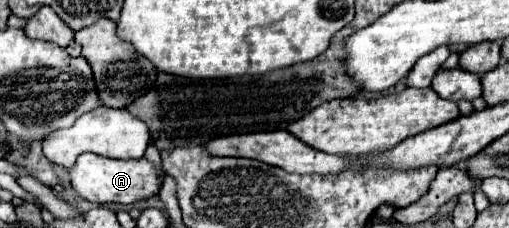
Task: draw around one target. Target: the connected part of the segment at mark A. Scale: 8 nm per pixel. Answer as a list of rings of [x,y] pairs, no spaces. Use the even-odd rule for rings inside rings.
[[[81,153],[71,169],[67,169],[71,187],[91,203],[133,203],[159,193],[161,181],[157,169],[143,157],[139,161],[115,161],[95,153]]]

